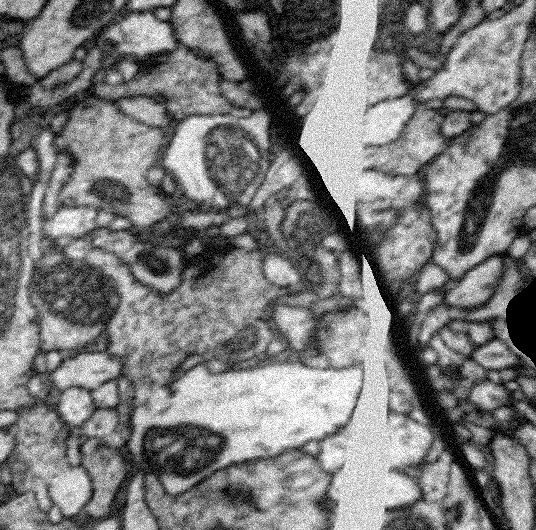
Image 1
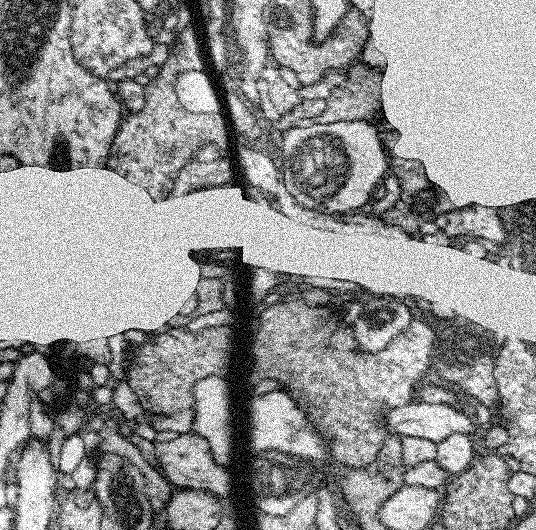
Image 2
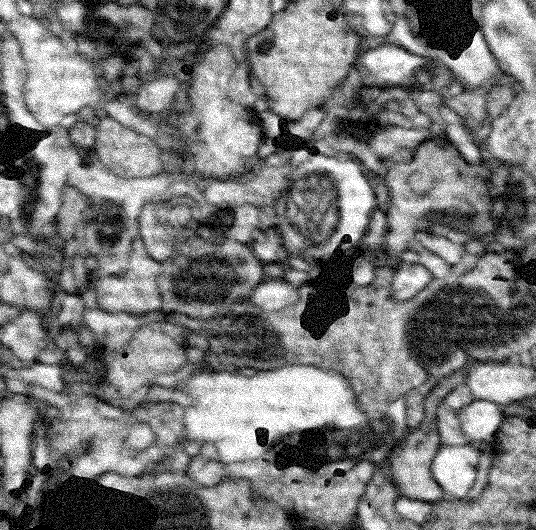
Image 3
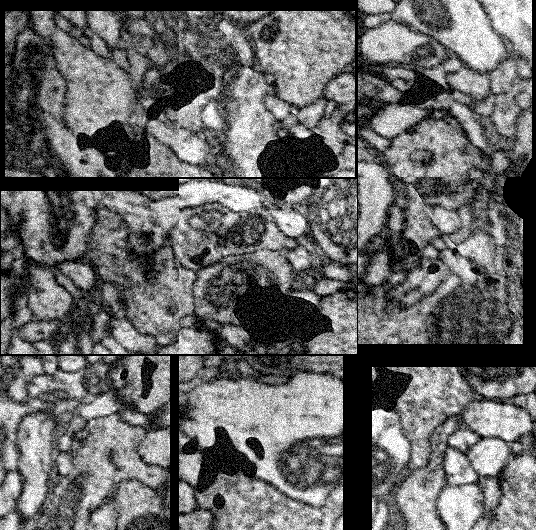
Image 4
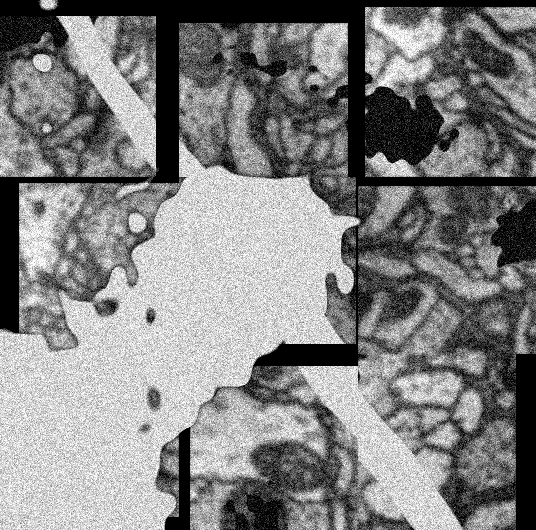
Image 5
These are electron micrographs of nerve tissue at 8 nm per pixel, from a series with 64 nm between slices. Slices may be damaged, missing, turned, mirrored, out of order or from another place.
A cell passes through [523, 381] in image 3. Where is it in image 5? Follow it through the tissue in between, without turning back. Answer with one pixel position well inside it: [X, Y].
[418, 387]

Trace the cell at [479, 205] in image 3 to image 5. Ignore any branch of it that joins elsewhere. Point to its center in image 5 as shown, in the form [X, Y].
[462, 205]

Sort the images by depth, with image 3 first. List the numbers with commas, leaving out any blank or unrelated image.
3, 4, 1, 2, 5

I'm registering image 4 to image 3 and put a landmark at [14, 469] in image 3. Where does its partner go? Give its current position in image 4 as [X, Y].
[37, 476]

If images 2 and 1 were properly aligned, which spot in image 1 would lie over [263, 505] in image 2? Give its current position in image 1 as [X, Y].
[189, 479]

